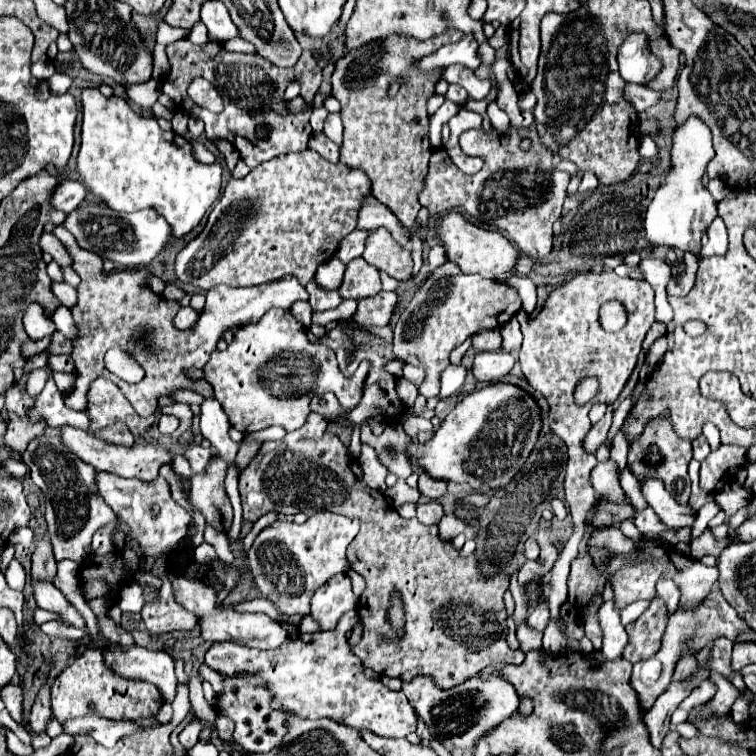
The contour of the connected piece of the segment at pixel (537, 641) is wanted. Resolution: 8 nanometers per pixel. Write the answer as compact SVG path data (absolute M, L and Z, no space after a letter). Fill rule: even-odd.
M524 620L518 628L518 640L522 642L522 650L540 650L542 648L542 632L532 630L532 626L528 624L528 620Z

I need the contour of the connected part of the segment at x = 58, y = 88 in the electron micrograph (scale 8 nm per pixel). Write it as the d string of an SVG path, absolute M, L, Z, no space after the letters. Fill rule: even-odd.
M54 73L49 79L50 92L54 95L62 95L67 92L72 83L72 79L66 74Z

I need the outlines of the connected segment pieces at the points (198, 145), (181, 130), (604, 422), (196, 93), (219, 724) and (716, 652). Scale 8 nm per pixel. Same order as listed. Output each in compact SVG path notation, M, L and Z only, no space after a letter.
M194 140L194 142L192 142L192 154L194 154L194 158L196 158L198 162L202 162L202 164L212 164L212 162L216 160L216 156L214 156L200 140Z
M178 110L174 118L171 120L173 132L180 136L184 136L188 130L189 115L183 110Z
M608 406L608 412L604 414L604 418L592 426L592 430L586 434L584 442L582 442L582 448L586 452L596 452L602 444L608 442L608 430L612 426L612 418L614 418L614 406Z
M204 78L194 80L194 82L190 84L190 88L188 88L188 94L190 94L190 98L192 98L198 106L202 106L202 108L206 108L206 110L212 110L212 112L222 112L222 98L220 98L220 94L218 94L216 88L214 88L210 82L206 82Z
M218 716L216 720L216 730L218 730L218 736L224 740L224 742L234 742L234 722L228 718L228 716Z
M716 638L712 656L710 656L710 670L720 672L722 676L730 676L733 673L730 668L730 654L732 654L732 642L728 638Z

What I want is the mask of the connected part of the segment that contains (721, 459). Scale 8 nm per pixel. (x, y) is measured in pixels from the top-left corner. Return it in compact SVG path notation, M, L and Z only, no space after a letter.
M720 444L718 450L712 450L700 468L700 486L708 492L716 492L726 484L735 481L735 475L746 466L748 448L740 446L724 446Z

